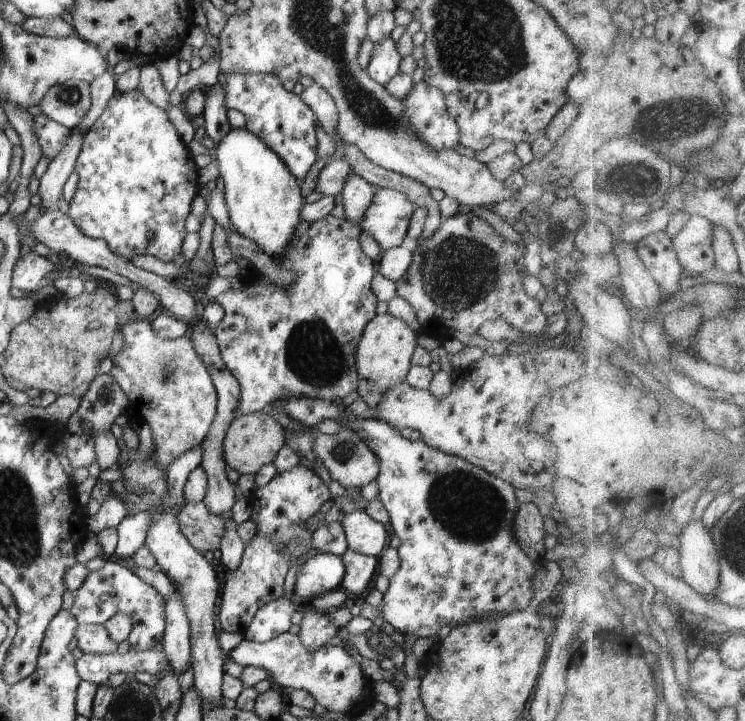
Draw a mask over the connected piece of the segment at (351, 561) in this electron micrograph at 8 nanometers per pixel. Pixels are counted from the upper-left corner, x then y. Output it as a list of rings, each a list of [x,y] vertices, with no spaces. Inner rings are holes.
[[[349,549],[342,557],[345,567],[340,586],[351,594],[360,595],[368,590],[372,584],[372,578],[378,570],[379,558],[373,558],[359,554]],[[371,582],[371,583],[370,583]]]

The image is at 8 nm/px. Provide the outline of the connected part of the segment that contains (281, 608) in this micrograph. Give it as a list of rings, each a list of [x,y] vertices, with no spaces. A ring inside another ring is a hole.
[[[286,596],[265,604],[252,618],[252,622],[243,633],[244,638],[256,643],[277,638],[289,630],[294,612],[297,612],[296,606]]]

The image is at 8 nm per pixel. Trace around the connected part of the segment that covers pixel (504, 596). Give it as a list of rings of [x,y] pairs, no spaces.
[[[282,398],[282,400],[274,400],[272,408],[276,410],[282,410],[284,414],[288,414],[290,418],[294,418],[296,422],[304,424],[304,426],[310,426],[310,428],[316,428],[318,430],[318,423],[322,420],[336,420],[341,426],[348,426],[350,430],[354,430],[364,442],[368,442],[368,446],[372,448],[372,452],[376,454],[376,458],[380,460],[380,470],[378,477],[375,479],[378,484],[378,495],[376,498],[382,502],[382,505],[388,512],[390,518],[390,526],[394,530],[394,536],[400,540],[400,546],[398,546],[398,555],[400,556],[400,570],[390,578],[390,587],[384,592],[384,602],[382,608],[382,618],[388,624],[391,624],[402,635],[416,636],[430,638],[437,634],[443,626],[454,628],[460,624],[472,624],[482,618],[492,618],[492,620],[498,620],[503,616],[512,614],[524,610],[530,606],[530,600],[534,598],[534,574],[538,570],[538,561],[530,560],[526,556],[526,552],[520,548],[520,544],[516,542],[516,534],[514,534],[514,518],[516,518],[516,512],[518,512],[519,501],[516,500],[515,489],[510,482],[505,482],[500,478],[496,478],[492,474],[482,470],[482,468],[473,466],[466,462],[462,458],[445,454],[440,450],[431,448],[428,444],[425,444],[422,440],[418,439],[416,442],[410,442],[403,438],[399,431],[392,426],[382,422],[382,420],[356,418],[352,416],[350,412],[346,412],[346,408],[340,404],[341,402],[326,402],[324,400],[318,400],[318,398]]]

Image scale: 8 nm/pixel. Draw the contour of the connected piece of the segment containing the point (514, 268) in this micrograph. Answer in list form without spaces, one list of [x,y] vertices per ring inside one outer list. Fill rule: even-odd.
[[[466,209],[442,222],[442,226],[432,236],[422,240],[413,251],[414,258],[404,278],[396,282],[396,295],[402,297],[416,312],[418,322],[422,324],[420,334],[436,336],[447,341],[457,338],[462,345],[484,348],[480,326],[487,321],[503,321],[512,328],[521,331],[524,336],[534,337],[548,330],[548,318],[541,310],[541,303],[530,298],[522,284],[526,272],[524,255],[526,250],[520,244],[514,244],[502,238],[486,220],[478,218],[474,210]]]

